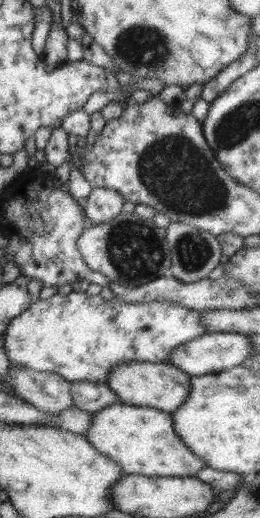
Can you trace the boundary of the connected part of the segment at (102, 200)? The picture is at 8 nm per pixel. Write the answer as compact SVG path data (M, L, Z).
M95 187L91 190L84 208L87 224L97 225L110 221L123 211L123 197L114 189Z

